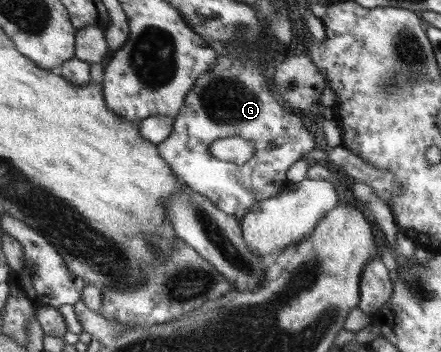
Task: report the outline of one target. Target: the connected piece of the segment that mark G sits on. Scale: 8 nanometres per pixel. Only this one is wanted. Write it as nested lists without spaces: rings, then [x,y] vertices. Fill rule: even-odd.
[[[232,49],[229,50],[229,54],[220,55],[219,60],[217,61],[217,67],[215,69],[209,71],[209,73],[204,73],[201,75],[200,79],[196,82],[196,85],[192,88],[191,92],[187,96],[187,100],[185,101],[184,108],[181,109],[180,116],[174,118],[174,129],[171,134],[168,136],[167,140],[163,141],[159,146],[160,154],[164,157],[165,162],[168,163],[172,170],[176,173],[176,177],[182,181],[185,185],[187,185],[190,189],[193,189],[195,192],[200,192],[203,196],[209,197],[211,202],[219,208],[225,214],[229,214],[229,216],[233,216],[236,219],[240,219],[244,217],[245,214],[249,214],[252,212],[254,206],[259,204],[260,201],[264,201],[268,198],[273,198],[277,193],[283,191],[285,187],[285,181],[287,178],[287,170],[289,170],[290,166],[293,166],[297,160],[301,159],[303,155],[306,155],[307,152],[316,148],[317,144],[315,143],[315,136],[311,133],[305,125],[303,125],[303,119],[301,119],[300,114],[293,114],[293,112],[289,112],[285,106],[281,106],[273,96],[271,96],[271,88],[269,88],[269,80],[265,80],[263,78],[263,72],[265,72],[265,64],[257,64],[257,62],[253,62],[251,58],[247,58],[247,56],[239,56],[239,58],[243,58],[243,60],[247,60],[245,64],[233,64]],[[232,136],[245,136],[246,138],[254,139],[254,146],[256,149],[254,150],[253,156],[249,159],[249,162],[245,164],[237,164],[231,162],[224,162],[220,159],[217,159],[215,155],[211,153],[211,144],[217,140],[221,140],[227,137]]]

